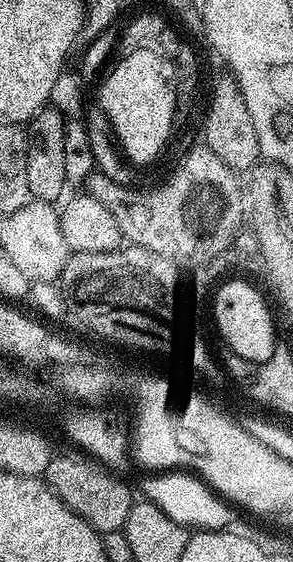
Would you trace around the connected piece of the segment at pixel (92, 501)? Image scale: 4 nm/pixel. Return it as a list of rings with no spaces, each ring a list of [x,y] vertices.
[[[53,456],[42,474],[43,480],[48,482],[53,493],[60,496],[62,503],[66,503],[66,507],[73,509],[86,523],[94,526],[97,533],[103,535],[123,530],[134,503],[131,491],[119,481],[119,476],[113,475],[107,468],[93,463],[87,456],[77,456]]]

